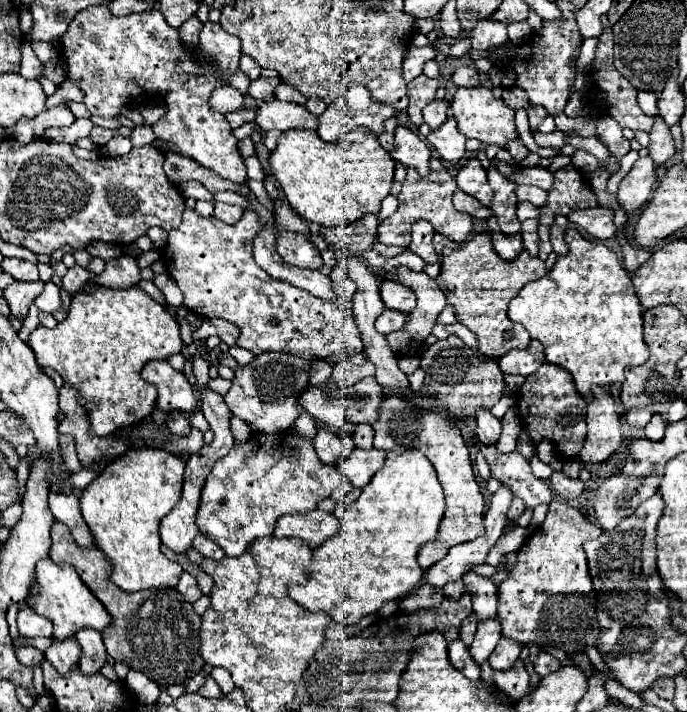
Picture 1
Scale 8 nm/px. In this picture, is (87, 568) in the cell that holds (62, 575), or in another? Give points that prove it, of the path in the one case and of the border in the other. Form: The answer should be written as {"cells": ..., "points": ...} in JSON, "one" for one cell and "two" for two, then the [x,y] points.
{"cells":"two","points":[[49,557],[56,564],[74,567],[80,575],[82,582],[90,589],[90,592],[102,602],[108,614],[112,617],[111,624],[102,633]]}

